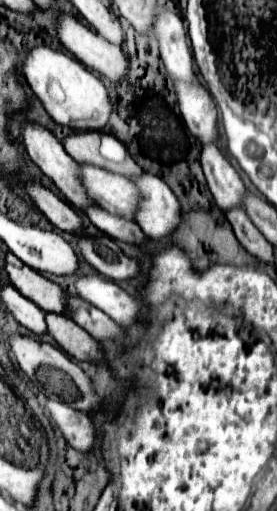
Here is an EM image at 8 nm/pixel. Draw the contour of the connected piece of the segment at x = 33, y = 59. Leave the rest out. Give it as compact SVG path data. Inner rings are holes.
M38 45L26 53L22 61L22 73L34 95L42 101L44 109L58 125L68 125L78 131L92 131L102 129L108 123L108 91L102 85L102 81L96 75L92 75L92 71L86 69L78 59L68 57L64 51L52 49L50 45Z

